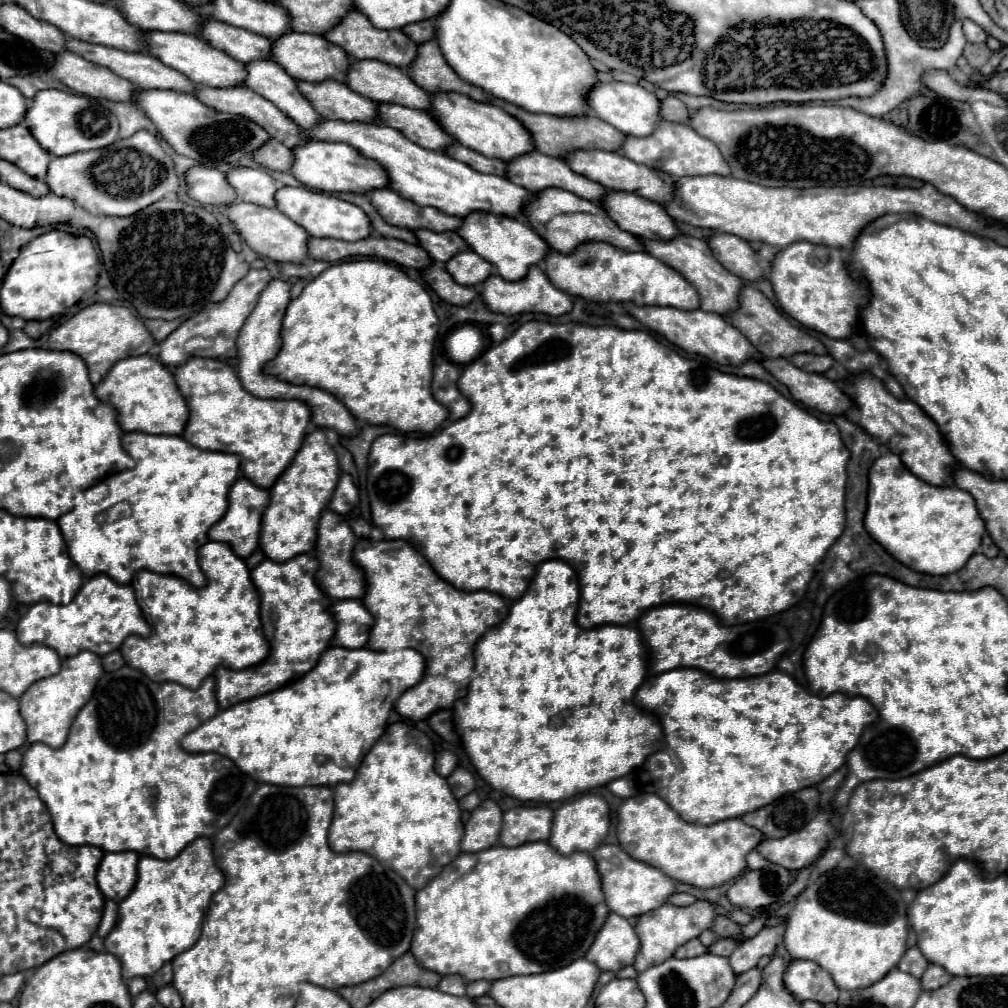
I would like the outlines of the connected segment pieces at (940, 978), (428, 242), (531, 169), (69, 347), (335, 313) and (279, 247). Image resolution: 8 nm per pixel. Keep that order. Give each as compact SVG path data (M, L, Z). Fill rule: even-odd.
M928 965L920 983L922 983L924 991L934 991L934 989L942 987L944 983L948 983L950 979L952 979L952 975L948 975L940 965Z
M416 231L416 237L420 239L420 245L432 255L432 259L444 261L444 263L450 261L460 251L468 249L466 241L458 233L454 233L454 231L446 231L446 233Z
M532 151L532 153L528 153L528 155L522 155L522 157L514 159L514 161L510 161L510 163L508 163L508 179L510 179L512 183L516 183L516 185L526 187L526 189L532 191L532 193L540 193L540 191L544 191L544 189L558 187L558 189L570 191L570 193L574 193L574 195L578 195L578 197L582 197L582 199L588 199L588 201L592 201L592 203L602 203L604 195L608 193L606 187L602 187L600 183L596 183L596 181L592 181L592 179L588 179L588 177L584 177L584 175L572 171L566 161L556 159L556 157L542 155L542 153L538 153L538 151Z
M94 303L90 307L84 307L74 317L70 317L66 323L56 327L48 337L48 349L70 351L70 353L76 353L78 357L84 359L84 363L88 365L90 381L94 385L100 383L100 379L108 373L108 369L116 361L132 357L132 355L148 353L150 351L148 343L150 343L150 349L152 349L152 345L154 345L152 335L130 313L130 309L118 307L118 305L108 305L108 303Z
M362 259L362 261L346 261L346 263L338 263L328 267L324 273L320 273L316 279L312 279L304 291L300 293L300 297L292 299L284 321L282 321L282 349L280 353L268 361L264 365L264 373L272 375L280 381L288 381L292 385L308 385L308 387L316 387L316 389L324 389L330 395L334 395L358 421L370 423L370 425L388 425L394 427L402 433L422 433L422 435L430 435L434 433L442 421L448 417L448 411L444 405L436 403L430 391L430 381L432 381L432 349L434 349L434 339L438 335L438 317L434 317L434 307L432 307L432 299L426 293L426 289L410 279L400 267L388 263L388 261L376 261L376 259Z
M234 203L228 207L228 217L230 221L238 227L242 239L248 243L250 249L254 249L258 255L268 257L278 263L296 263L300 265L306 261L308 255L308 231L294 223L290 217L280 213L278 209L268 209L268 207L256 207L254 203Z

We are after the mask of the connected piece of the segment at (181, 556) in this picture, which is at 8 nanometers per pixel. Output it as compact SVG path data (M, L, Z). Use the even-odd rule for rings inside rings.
M138 431L124 433L122 447L136 461L136 467L114 473L90 489L78 491L74 509L58 519L70 559L80 567L86 579L104 573L116 583L130 583L134 573L148 569L160 575L176 575L194 589L202 587L206 577L198 567L196 553L200 545L208 543L208 529L220 521L228 509L228 489L240 473L238 457L232 453L202 451L180 435L148 435ZM112 507L118 512L117 521L108 521L104 515L104 511Z

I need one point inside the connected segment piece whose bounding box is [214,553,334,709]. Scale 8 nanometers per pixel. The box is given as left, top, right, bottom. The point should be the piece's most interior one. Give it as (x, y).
(294, 619)

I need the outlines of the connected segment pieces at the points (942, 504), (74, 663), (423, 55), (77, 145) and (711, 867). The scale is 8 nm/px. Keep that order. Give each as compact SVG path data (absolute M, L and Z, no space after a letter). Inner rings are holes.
M890 451L872 463L868 479L864 527L906 567L928 575L948 575L964 567L964 563L980 549L986 527L976 501L968 491L958 487L932 487L922 479L916 479L916 475L900 463L900 457Z
M82 651L72 659L64 659L60 673L30 685L28 691L20 697L20 715L28 725L28 741L46 743L50 747L62 747L76 713L92 697L94 683L100 679L100 675L102 675L100 657L92 655L90 651Z
M426 41L418 47L418 57L412 63L412 67L408 67L408 75L428 93L440 93L440 91L454 91L454 93L462 93L474 101L480 103L490 103L490 97L480 89L474 87L470 83L466 83L464 79L460 79L454 69L446 63L438 43Z
M58 89L40 91L26 113L24 125L32 131L36 141L52 155L70 155L78 151L90 151L108 147L118 139L118 119L96 99L86 95L74 95Z
M654 793L630 797L618 809L618 841L622 849L632 855L632 859L644 861L674 881L694 887L718 887L736 879L746 869L746 853L750 853L760 839L764 839L764 835L742 819L726 819L708 827L686 823Z

